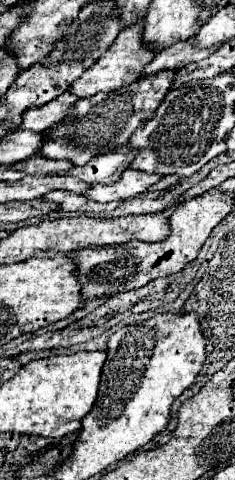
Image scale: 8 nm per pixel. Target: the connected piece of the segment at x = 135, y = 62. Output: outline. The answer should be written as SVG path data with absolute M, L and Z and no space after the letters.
M140 19L140 23L134 23L132 27L126 27L120 31L120 35L116 37L116 41L112 43L112 47L90 67L82 73L80 79L76 79L70 87L70 93L78 95L78 97L92 97L100 91L104 93L110 93L110 91L116 91L118 87L124 87L124 85L130 85L134 83L138 77L140 77L140 71L146 63L150 63L154 59L154 49L142 41L142 31L144 31L144 21Z

